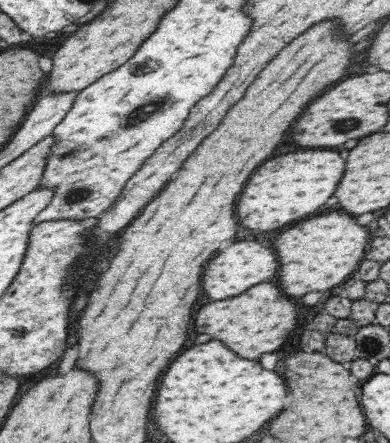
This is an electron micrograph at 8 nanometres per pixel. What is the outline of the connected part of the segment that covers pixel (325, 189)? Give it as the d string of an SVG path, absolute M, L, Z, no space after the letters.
M307 150L293 152L273 160L267 160L249 176L239 200L237 216L239 222L249 230L275 230L291 222L299 222L317 212L337 188L345 170L345 160L331 150Z

